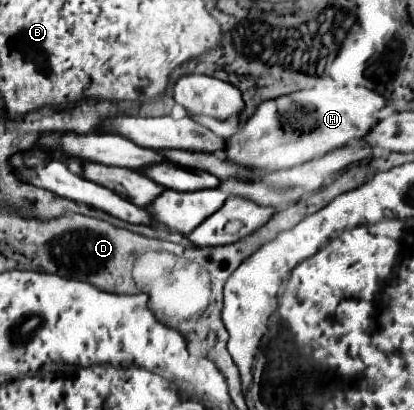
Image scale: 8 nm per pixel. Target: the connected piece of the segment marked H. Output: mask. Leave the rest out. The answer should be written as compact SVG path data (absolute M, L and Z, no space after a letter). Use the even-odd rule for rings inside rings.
M339 87L339 89L301 89L301 91L293 91L289 95L281 95L269 101L263 101L255 113L243 123L241 131L237 131L235 135L231 135L225 141L225 155L229 161L233 161L239 167L245 169L257 169L257 171L281 171L281 169L289 169L313 159L323 157L325 153L347 145L351 139L363 139L375 121L375 113L381 111L387 103L385 103L385 95L377 93L373 89L367 87Z

